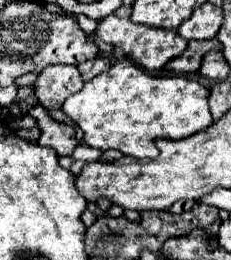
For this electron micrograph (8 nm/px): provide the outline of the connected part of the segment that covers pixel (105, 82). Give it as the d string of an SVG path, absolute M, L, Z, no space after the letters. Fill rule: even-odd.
M115 51L119 57L119 63L111 67L107 73L99 73L91 81L85 83L85 87L67 97L61 111L77 125L83 129L83 141L89 147L107 151L107 149L119 149L123 155L131 155L137 159L157 159L160 151L155 147L155 139L185 139L201 129L207 129L213 123L207 99L209 99L209 87L199 83L197 79L183 77L183 75L151 75L143 71L139 65L131 63L125 59L121 51Z

